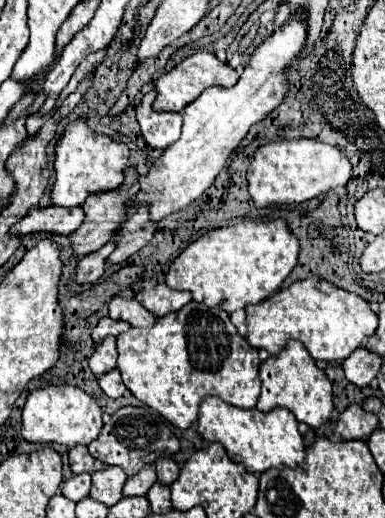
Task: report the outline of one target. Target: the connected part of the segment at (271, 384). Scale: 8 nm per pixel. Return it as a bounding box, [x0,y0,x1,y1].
[255,340,335,428]

